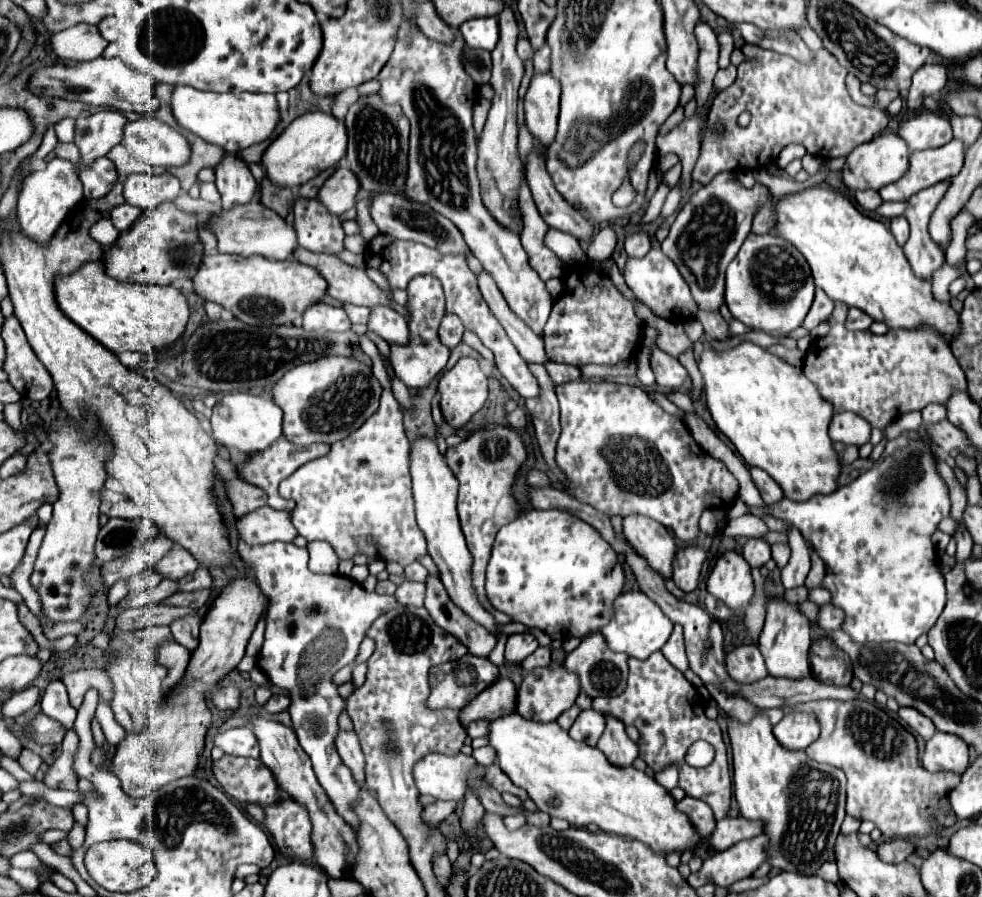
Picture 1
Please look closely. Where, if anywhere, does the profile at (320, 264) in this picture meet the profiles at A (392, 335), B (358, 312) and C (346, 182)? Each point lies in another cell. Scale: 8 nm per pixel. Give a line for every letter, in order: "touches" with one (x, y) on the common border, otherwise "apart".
A: touches (380, 305)
B: touches (355, 304)
C: apart

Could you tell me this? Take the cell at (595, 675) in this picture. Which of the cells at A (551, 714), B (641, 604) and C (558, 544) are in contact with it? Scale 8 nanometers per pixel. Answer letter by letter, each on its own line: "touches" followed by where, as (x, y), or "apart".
A: touches (574, 673)
B: touches (610, 648)
C: touches (591, 633)

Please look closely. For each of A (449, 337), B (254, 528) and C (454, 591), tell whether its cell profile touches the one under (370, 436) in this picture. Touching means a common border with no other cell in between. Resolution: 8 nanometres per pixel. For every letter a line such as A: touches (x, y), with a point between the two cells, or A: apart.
A: apart
B: touches (293, 524)
C: touches (413, 500)

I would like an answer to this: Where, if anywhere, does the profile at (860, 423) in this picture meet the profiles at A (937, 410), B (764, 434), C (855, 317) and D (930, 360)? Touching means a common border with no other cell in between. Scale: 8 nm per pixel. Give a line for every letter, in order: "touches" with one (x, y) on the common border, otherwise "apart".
A: apart
B: touches (828, 429)
C: apart
D: touches (855, 414)

